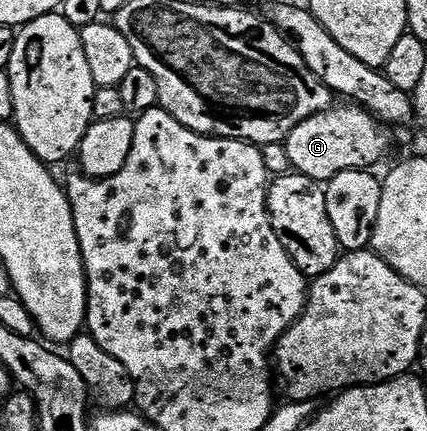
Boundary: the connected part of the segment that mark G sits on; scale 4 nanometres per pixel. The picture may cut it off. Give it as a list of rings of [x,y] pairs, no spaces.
[[[336,104],[321,114],[311,114],[298,128],[289,132],[284,147],[290,156],[292,170],[327,184],[338,172],[368,170],[384,158],[388,150],[388,134],[377,118],[355,104]]]

